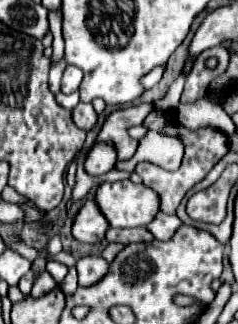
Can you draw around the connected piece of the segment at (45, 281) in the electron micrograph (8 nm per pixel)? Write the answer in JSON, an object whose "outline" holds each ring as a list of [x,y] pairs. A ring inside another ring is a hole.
{"outline":[[[41,271],[39,279],[33,283],[33,289],[31,289],[31,295],[33,297],[39,297],[39,295],[45,295],[47,291],[51,291],[53,287],[57,287],[57,283],[53,281],[53,277],[47,273],[47,271]]]}

